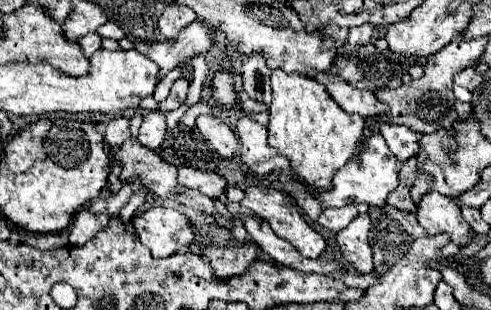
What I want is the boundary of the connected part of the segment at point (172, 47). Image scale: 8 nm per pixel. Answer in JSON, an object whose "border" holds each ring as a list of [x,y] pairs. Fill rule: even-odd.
{"border":[[[196,20],[190,26],[186,26],[172,42],[146,44],[142,40],[134,40],[134,48],[146,54],[150,60],[154,60],[160,68],[158,78],[164,78],[170,70],[190,60],[196,52],[208,52],[212,46],[212,34],[214,30],[206,28],[202,22]]]}

